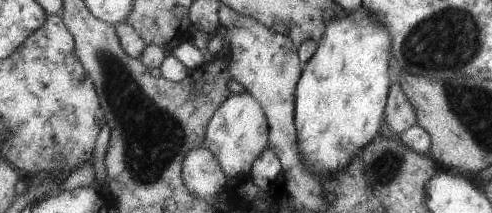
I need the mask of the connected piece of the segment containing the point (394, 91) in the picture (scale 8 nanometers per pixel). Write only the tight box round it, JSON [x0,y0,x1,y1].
[385,81,416,136]

